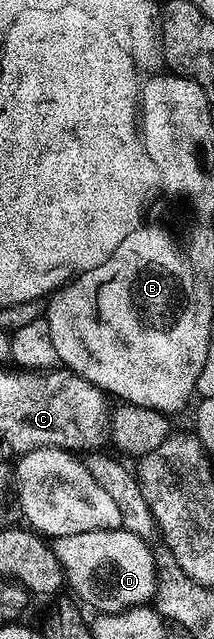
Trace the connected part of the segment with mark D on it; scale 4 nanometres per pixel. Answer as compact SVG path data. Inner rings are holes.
M122 528L77 532L77 536L61 536L54 539L55 555L63 569L70 593L80 603L96 606L104 614L119 614L134 606L148 605L155 597L155 565L153 554L133 532Z

